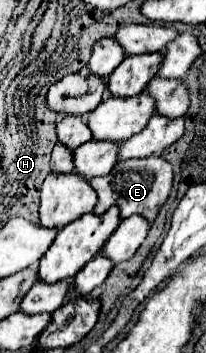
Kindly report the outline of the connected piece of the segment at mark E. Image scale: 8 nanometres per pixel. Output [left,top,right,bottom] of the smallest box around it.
[91,155,173,223]

